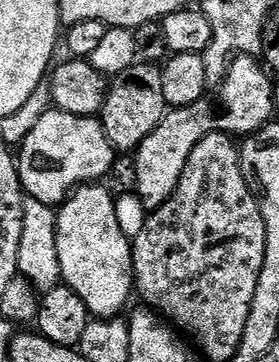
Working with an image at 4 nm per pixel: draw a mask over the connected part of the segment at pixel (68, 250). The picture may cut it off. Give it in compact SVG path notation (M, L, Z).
M99 183L76 189L56 212L58 262L63 283L86 302L89 313L96 318L116 318L134 296L132 245L124 237L116 204Z

